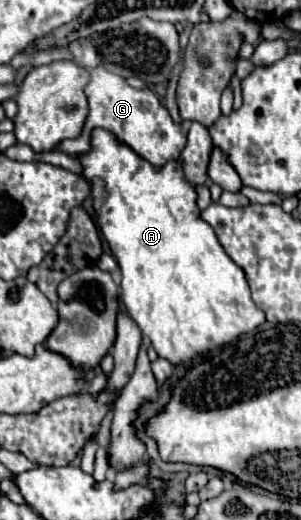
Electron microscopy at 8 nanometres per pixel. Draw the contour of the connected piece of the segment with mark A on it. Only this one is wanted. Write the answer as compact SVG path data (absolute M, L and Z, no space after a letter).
M92 129L90 147L92 149L80 153L76 161L82 167L82 179L90 183L92 189L96 223L122 271L122 301L156 353L176 365L230 344L242 333L262 325L264 311L254 305L244 271L226 255L214 229L200 219L196 185L186 181L180 161L168 161L162 167L154 167L118 141L114 133L104 129Z

